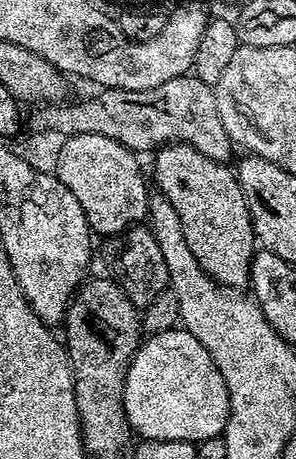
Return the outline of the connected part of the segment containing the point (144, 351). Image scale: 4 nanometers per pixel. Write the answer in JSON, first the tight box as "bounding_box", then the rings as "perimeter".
{"bounding_box":[123,327,229,443],"perimeter":[[[176,327],[150,334],[140,344],[127,368],[123,406],[132,430],[144,441],[198,443],[222,434],[229,419],[229,391],[209,351],[192,333]]]}

